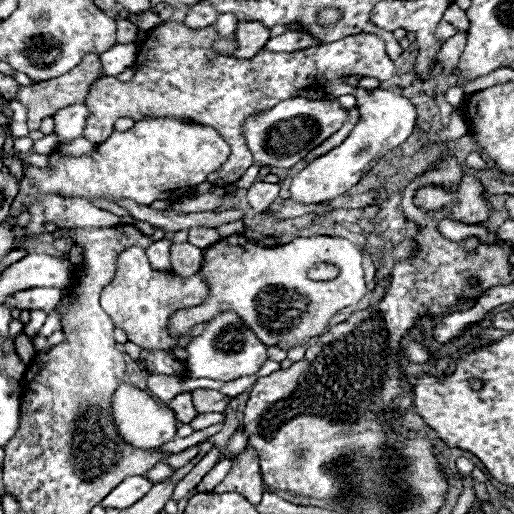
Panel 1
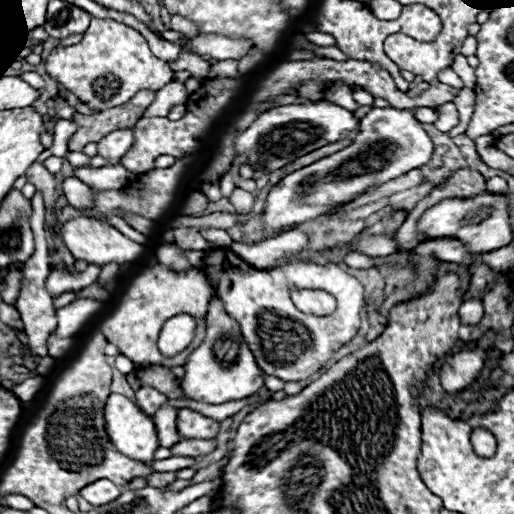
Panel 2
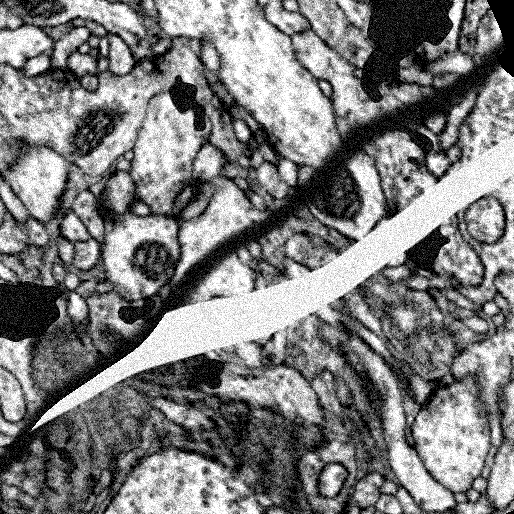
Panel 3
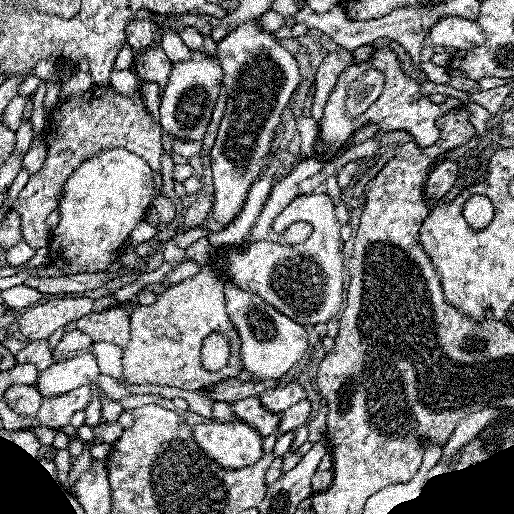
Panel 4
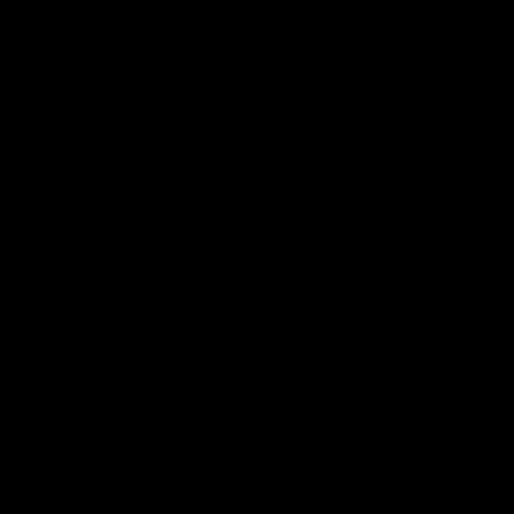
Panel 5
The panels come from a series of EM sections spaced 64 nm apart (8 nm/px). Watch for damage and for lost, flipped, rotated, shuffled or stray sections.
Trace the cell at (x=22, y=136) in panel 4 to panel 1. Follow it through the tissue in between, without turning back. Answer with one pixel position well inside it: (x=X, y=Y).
(x=122, y=56)

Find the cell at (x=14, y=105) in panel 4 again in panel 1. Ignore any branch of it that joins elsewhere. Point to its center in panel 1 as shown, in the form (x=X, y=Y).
(x=149, y=22)

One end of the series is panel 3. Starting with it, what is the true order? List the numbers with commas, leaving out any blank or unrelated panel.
3, 1, 2, 4

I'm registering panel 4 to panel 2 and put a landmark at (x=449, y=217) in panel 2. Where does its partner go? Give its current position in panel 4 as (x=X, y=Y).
(x=345, y=109)

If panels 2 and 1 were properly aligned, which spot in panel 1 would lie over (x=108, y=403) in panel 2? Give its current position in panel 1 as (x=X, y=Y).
(x=122, y=395)

